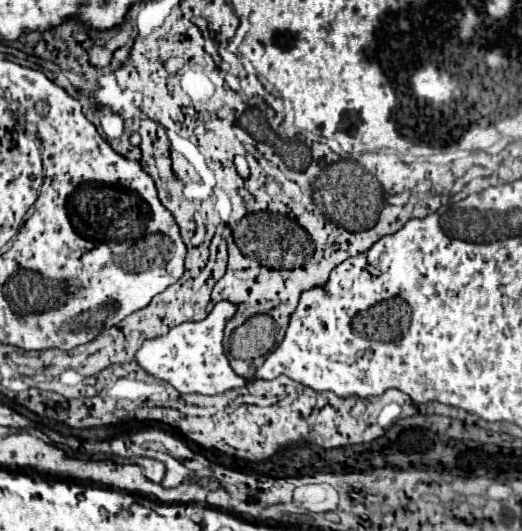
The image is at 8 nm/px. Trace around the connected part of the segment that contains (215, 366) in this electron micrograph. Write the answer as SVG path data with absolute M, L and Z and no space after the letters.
M220 301L202 321L182 323L168 331L164 337L156 337L144 341L140 351L136 353L138 365L150 375L172 383L180 393L200 393L200 395L218 395L228 389L244 387L244 377L236 375L230 367L228 357L224 355L224 327L226 321L238 313L238 303Z

